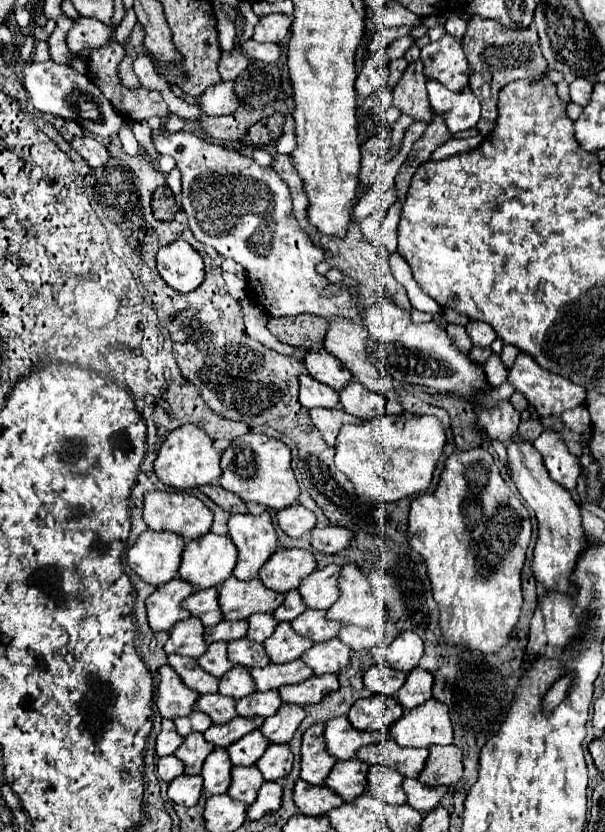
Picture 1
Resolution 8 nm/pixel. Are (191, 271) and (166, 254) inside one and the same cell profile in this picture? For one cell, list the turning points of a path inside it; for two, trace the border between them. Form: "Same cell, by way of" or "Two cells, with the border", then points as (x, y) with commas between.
Same cell, by way of (178, 265)

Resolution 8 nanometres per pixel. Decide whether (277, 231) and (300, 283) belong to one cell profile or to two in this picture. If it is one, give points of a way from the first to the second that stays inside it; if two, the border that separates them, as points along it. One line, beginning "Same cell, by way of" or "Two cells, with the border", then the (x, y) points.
Same cell, by way of (285, 258)

